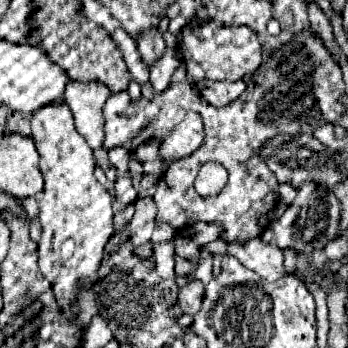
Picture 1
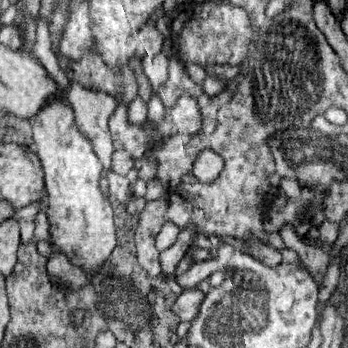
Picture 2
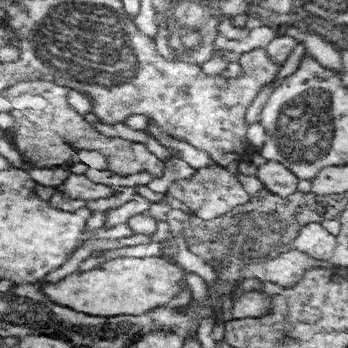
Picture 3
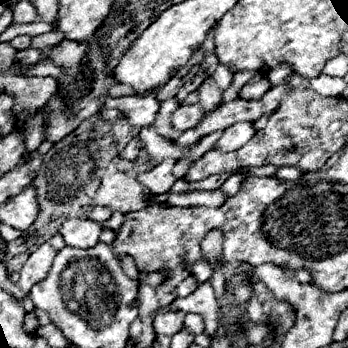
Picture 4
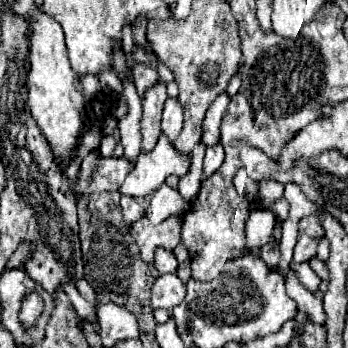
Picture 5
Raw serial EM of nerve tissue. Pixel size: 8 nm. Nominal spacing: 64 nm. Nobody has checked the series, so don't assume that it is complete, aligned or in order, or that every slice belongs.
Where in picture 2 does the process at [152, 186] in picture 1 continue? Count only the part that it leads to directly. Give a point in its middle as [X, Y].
[155, 190]

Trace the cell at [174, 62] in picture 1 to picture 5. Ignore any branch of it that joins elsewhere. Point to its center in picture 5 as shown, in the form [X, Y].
[173, 118]

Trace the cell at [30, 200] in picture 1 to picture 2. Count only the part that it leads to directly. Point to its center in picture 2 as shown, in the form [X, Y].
[42, 233]

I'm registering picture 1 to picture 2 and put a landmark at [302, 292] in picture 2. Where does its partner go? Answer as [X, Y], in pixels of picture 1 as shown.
[306, 303]

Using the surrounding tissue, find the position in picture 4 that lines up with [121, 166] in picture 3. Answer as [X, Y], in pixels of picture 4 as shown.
[209, 148]

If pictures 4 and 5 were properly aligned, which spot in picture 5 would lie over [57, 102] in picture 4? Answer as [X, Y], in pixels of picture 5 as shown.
[46, 243]

